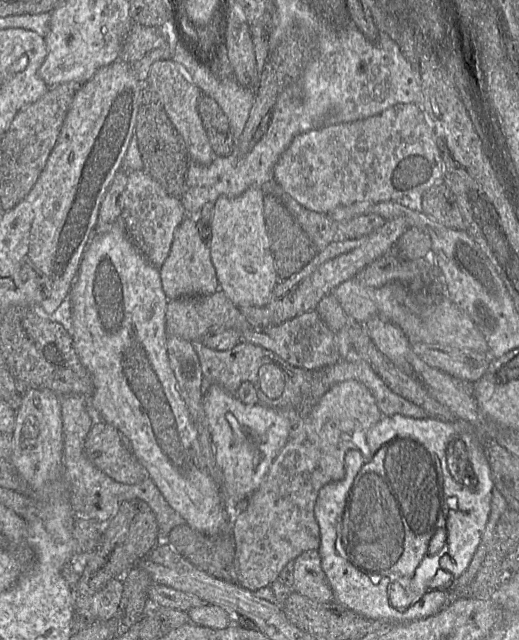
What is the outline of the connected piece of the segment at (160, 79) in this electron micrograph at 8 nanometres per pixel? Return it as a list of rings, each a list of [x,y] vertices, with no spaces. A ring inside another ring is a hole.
[[[172,59],[158,60],[152,64],[145,84],[157,93],[170,121],[186,144],[190,160],[202,165],[210,164],[216,155],[198,111],[201,91],[185,74],[184,67]]]

